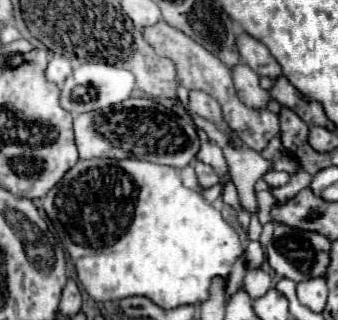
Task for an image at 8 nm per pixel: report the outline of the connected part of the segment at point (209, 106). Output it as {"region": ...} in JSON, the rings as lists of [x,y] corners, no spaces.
{"region":[[[189,91],[189,109],[191,109],[191,113],[201,115],[203,119],[207,119],[215,125],[219,125],[223,121],[219,103],[205,91]]]}

